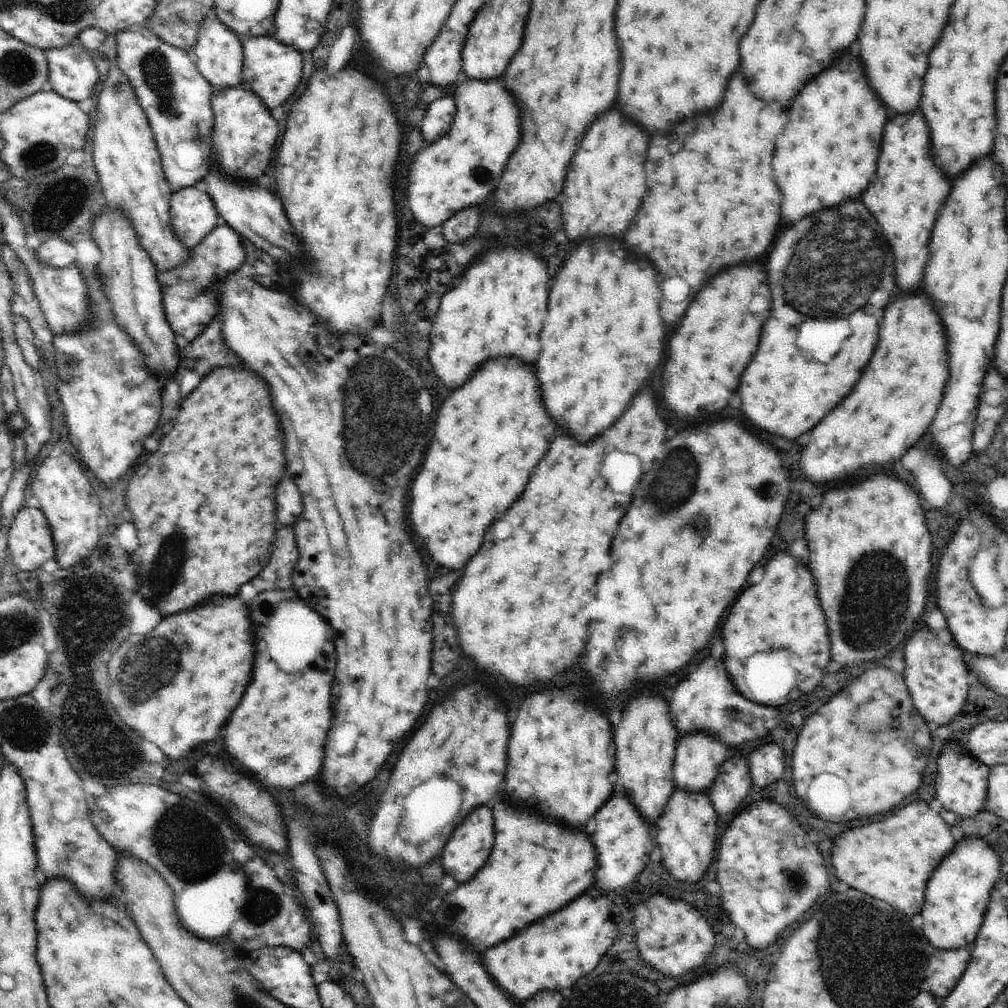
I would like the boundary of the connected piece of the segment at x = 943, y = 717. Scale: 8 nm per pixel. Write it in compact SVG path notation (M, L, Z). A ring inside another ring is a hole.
M922 626L910 636L908 644L903 648L905 669L903 677L909 688L916 710L926 719L926 722L948 724L956 714L960 714L966 704L968 686L973 681L972 672L967 667L967 653L960 648L948 629L932 632L932 629Z

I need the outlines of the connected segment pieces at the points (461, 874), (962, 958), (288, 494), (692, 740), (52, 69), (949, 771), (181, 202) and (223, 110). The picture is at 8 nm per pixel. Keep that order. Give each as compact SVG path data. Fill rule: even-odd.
M478 806L476 810L472 811L472 814L467 814L468 818L459 824L452 836L450 842L447 842L443 846L442 864L444 864L444 870L448 874L452 874L458 882L466 882L470 878L474 878L474 874L486 864L488 856L490 856L490 850L492 850L492 844L494 844L494 817L493 809L490 810L488 806Z
M970 943L956 950L935 949L931 954L925 980L930 985L930 992L934 993L939 1001L948 996L958 984L968 966L973 948L973 943Z
M284 476L276 490L276 508L278 508L278 524L280 526L294 526L302 514L302 496L296 484Z
M710 733L681 736L677 740L673 762L676 788L708 792L728 752L727 744Z
M80 44L48 50L47 65L53 90L72 102L92 97L99 88L96 61Z
M960 740L958 741L946 744L944 748L941 748L942 752L938 756L938 772L936 772L938 780L936 780L934 806L943 807L955 812L958 816L968 818L985 809L987 782L991 768L967 753L965 746L960 743ZM936 800L940 800L940 802L936 802Z
M196 187L172 194L170 218L173 233L191 251L216 227L219 212L211 196Z
M245 85L230 87L220 92L216 90L211 107L214 113L211 137L217 168L222 175L249 180L250 183L258 182L260 174L264 174L270 166L280 136L280 128L274 122L274 113L270 112L262 104L261 98Z

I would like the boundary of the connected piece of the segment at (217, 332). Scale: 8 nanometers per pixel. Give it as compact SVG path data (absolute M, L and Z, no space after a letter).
M216 316L208 328L191 342L195 358L195 369L206 376L210 370L220 366L236 366L242 360L234 350L228 350L222 334L223 318Z

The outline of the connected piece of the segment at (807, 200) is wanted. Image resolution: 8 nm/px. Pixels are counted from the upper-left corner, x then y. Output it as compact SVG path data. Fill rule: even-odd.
M854 64L852 72L840 72L834 66L820 72L794 98L788 118L788 124L776 142L774 176L782 190L782 220L794 224L816 210L832 208L848 198L860 196L866 190L872 174L876 172L876 160L880 156L880 142L888 112L878 94L870 90L864 68Z

